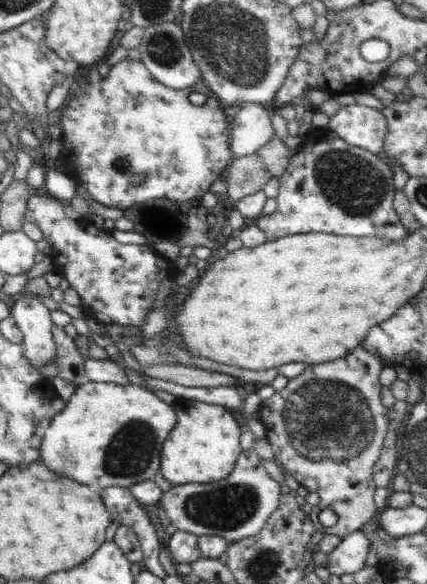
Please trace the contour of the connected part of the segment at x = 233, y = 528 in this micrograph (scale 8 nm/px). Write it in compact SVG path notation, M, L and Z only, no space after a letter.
M242 449L237 457L231 474L222 482L201 483L195 486L174 486L163 492L159 500L171 521L170 524L177 530L196 534L220 536L231 543L242 538L255 536L261 532L267 519L277 510L281 498L281 485L271 478L265 467L263 459L255 453L254 449Z

